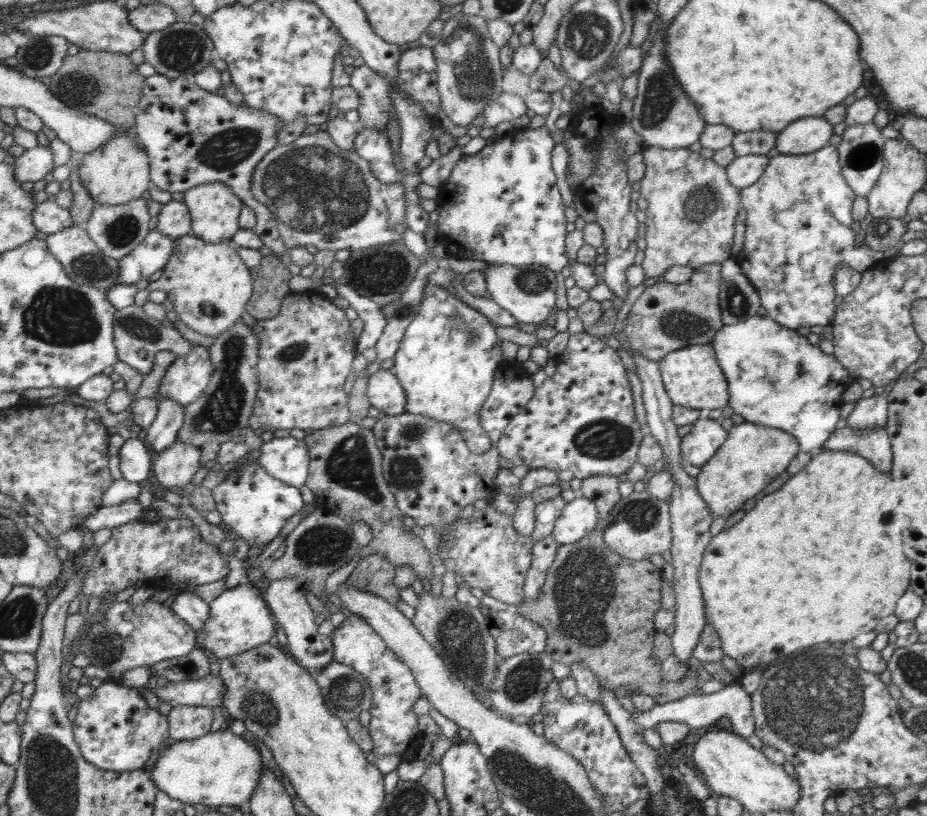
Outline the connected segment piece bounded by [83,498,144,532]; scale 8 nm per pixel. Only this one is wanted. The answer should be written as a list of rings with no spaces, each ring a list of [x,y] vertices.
[[[137,498],[127,500],[118,506],[111,506],[110,508],[100,506],[100,508],[86,517],[83,525],[92,532],[102,530],[102,528],[116,528],[141,518],[143,508]]]

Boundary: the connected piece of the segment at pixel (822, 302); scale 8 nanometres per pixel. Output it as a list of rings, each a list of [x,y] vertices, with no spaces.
[[[827,145],[820,150],[815,150],[815,152],[809,154],[800,154],[800,155],[786,155],[781,154],[779,156],[774,156],[768,162],[766,166],[766,172],[762,174],[762,178],[758,178],[753,185],[747,186],[741,190],[740,196],[740,205],[746,211],[746,220],[745,220],[745,234],[744,234],[744,244],[742,250],[736,255],[733,256],[733,260],[737,261],[742,268],[742,273],[750,284],[757,290],[758,296],[760,297],[761,305],[767,309],[766,316],[773,318],[778,324],[790,328],[792,330],[797,330],[802,328],[802,326],[826,326],[830,325],[834,318],[834,313],[836,312],[836,307],[839,302],[838,296],[835,293],[834,288],[834,274],[838,268],[842,266],[848,266],[852,271],[856,270],[858,273],[864,273],[866,270],[869,270],[879,262],[883,262],[883,252],[872,251],[868,246],[864,248],[859,248],[856,243],[856,235],[852,230],[852,207],[855,201],[856,195],[850,189],[850,186],[846,184],[846,179],[842,177],[842,167],[840,167],[840,157],[838,157],[838,148],[834,146]]]

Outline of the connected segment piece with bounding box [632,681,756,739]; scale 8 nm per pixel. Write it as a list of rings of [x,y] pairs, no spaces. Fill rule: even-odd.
[[[737,681],[729,684],[720,692],[712,692],[712,694],[697,692],[664,704],[654,705],[650,710],[637,711],[632,715],[633,720],[643,726],[644,729],[650,729],[663,722],[683,722],[696,730],[696,728],[702,728],[703,726],[711,726],[720,718],[728,718],[730,724],[732,724],[733,732],[738,736],[747,739],[755,734],[756,730],[751,696],[738,685]]]

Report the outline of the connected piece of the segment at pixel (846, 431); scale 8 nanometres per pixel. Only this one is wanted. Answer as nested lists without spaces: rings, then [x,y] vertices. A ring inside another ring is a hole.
[[[845,423],[837,425],[820,450],[824,447],[828,450],[854,452],[869,460],[880,472],[890,472],[893,465],[892,445],[885,426],[852,428]]]

